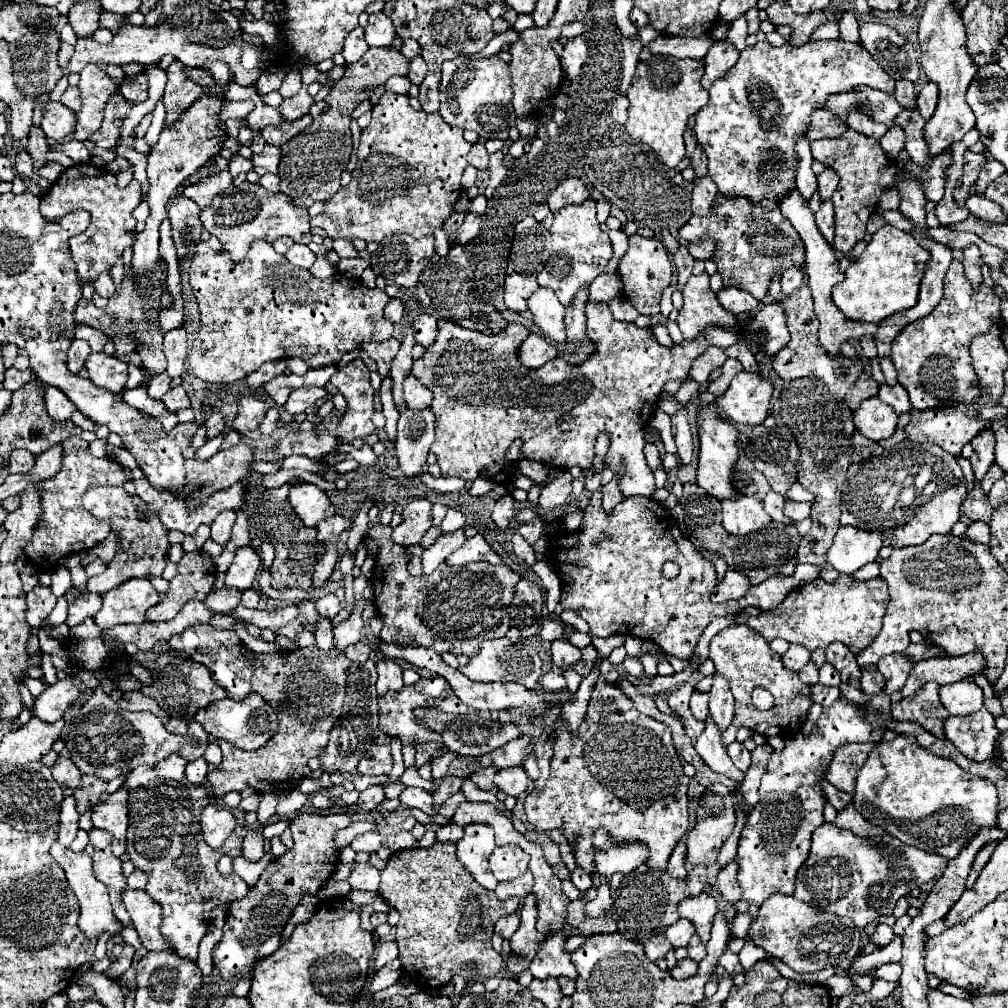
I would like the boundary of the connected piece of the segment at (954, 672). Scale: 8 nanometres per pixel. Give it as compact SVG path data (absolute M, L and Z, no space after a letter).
M967 653L961 657L937 657L917 661L903 691L903 697L913 695L919 687L929 681L937 681L939 685L949 685L969 675L981 675L985 671L985 657L981 653Z

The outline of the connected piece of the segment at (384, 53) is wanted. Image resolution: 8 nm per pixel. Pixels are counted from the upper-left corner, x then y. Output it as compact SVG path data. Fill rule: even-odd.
M379 47L369 49L357 63L347 65L343 79L333 87L325 101L313 103L311 115L313 125L305 129L301 135L293 137L289 143L281 147L279 161L279 177L281 177L281 193L289 195L297 207L311 207L315 201L331 199L339 189L341 173L351 159L351 113L353 109L369 97L377 85L383 85L393 75L407 75L409 59L401 55L395 47Z

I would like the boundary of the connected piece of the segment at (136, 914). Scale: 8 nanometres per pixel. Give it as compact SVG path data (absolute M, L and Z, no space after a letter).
M125 887L125 891L121 895L123 895L123 903L127 907L127 913L131 915L133 927L139 933L141 943L149 951L169 949L171 945L159 933L159 925L161 925L161 907L159 907L159 903L153 901L143 889L133 891L133 889Z

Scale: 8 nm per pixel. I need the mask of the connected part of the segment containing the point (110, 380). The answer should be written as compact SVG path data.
M103 351L91 353L85 361L85 369L89 371L89 379L95 383L95 387L103 387L111 393L121 393L127 381L127 363Z

